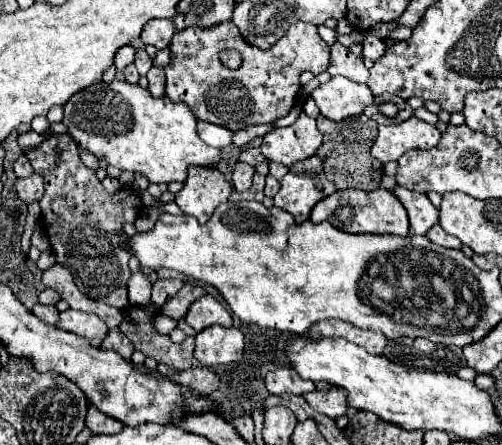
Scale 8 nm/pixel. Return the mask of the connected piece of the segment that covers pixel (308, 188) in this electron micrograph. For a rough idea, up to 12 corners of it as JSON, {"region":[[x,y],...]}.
{"region":[[285,174],[275,206],[295,224],[333,194],[325,174]]}

